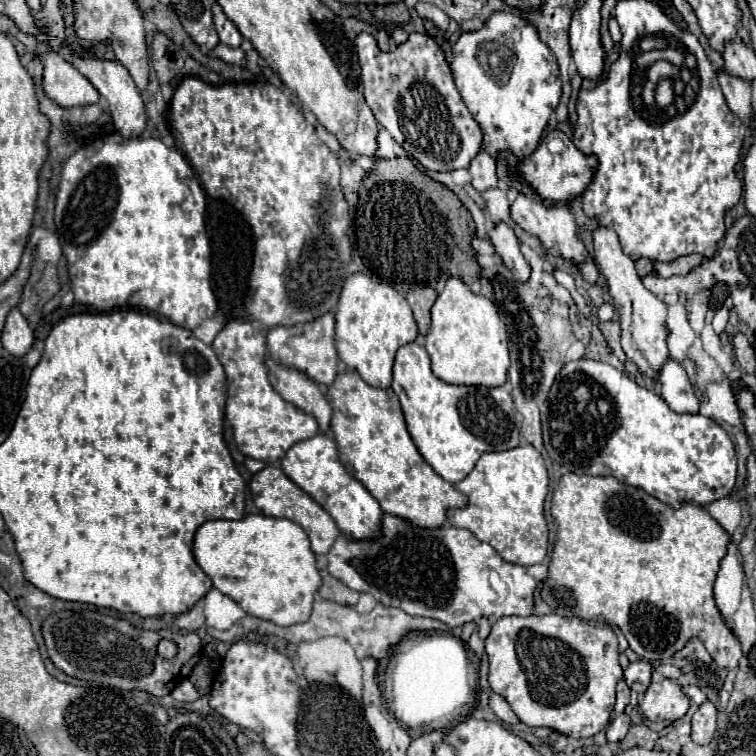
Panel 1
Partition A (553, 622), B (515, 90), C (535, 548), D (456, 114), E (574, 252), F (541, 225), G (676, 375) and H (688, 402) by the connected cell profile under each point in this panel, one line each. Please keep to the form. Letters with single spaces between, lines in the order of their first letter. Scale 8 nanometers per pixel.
A
B
C
D
E F
G H

